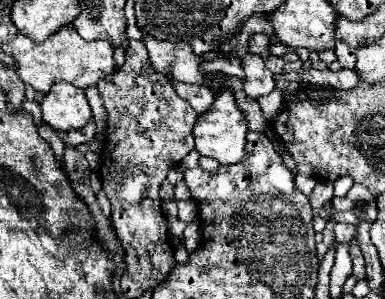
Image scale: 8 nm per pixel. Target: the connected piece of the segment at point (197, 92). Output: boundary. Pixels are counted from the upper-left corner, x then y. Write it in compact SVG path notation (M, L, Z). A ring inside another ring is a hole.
M166 72L168 80L172 80L174 88L176 88L176 94L182 96L198 114L204 114L210 106L212 106L212 100L216 98L216 94L204 86L194 86L194 84L182 84L178 80L172 78L170 72Z

